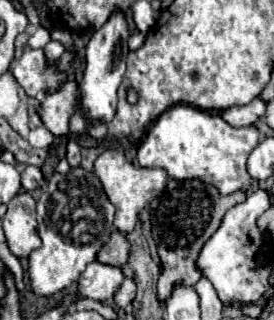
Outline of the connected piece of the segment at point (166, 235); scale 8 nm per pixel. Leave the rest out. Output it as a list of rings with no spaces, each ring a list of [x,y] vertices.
[[[169,180],[165,190],[151,202],[151,222],[153,222],[153,238],[157,242],[159,258],[163,264],[163,272],[159,276],[159,300],[165,300],[175,282],[185,282],[193,286],[201,278],[201,270],[197,268],[197,258],[203,244],[215,234],[221,224],[221,218],[229,208],[245,200],[245,192],[237,190],[229,196],[221,196],[219,190],[211,184],[203,184],[201,180]]]

